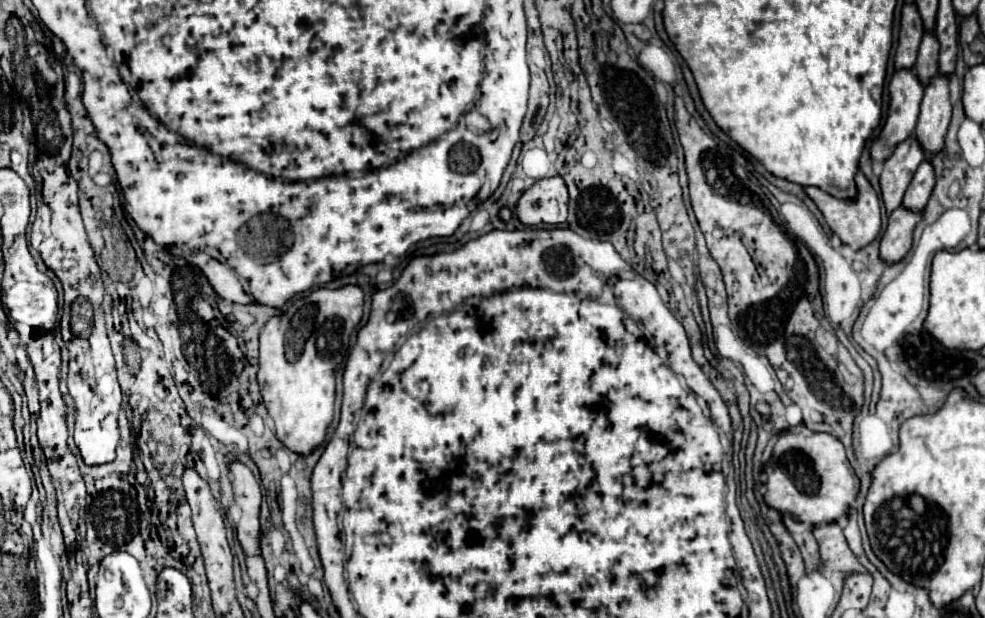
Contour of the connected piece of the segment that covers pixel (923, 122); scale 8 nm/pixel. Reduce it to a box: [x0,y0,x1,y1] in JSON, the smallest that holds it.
[915,73,953,155]

